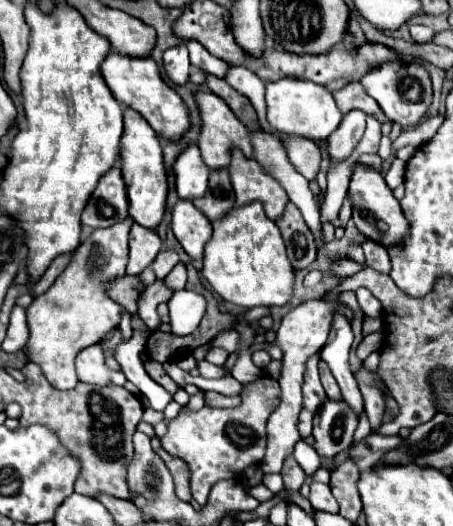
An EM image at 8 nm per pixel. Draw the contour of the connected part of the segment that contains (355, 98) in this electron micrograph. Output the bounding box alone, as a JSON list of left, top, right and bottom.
[335,82,389,122]

